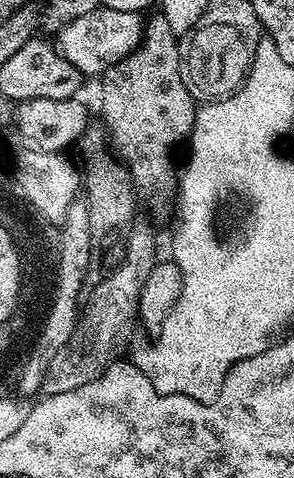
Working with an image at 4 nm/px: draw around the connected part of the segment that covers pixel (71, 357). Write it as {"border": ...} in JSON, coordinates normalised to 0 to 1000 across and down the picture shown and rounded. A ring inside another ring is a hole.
{"border":[[[459,464],[442,477],[429,504],[429,527],[405,554],[361,584],[313,607],[306,628],[276,644],[265,676],[252,682],[252,703],[177,745],[156,764],[156,791],[143,797],[143,818],[156,826],[231,822],[245,814],[272,814],[272,805],[299,805],[299,797],[327,797],[371,768],[418,749],[415,743],[446,732],[442,707],[456,701],[456,676],[473,674],[469,632],[490,605],[490,588],[503,588],[503,571],[517,571],[531,536],[524,536],[524,483],[497,467]]]}

